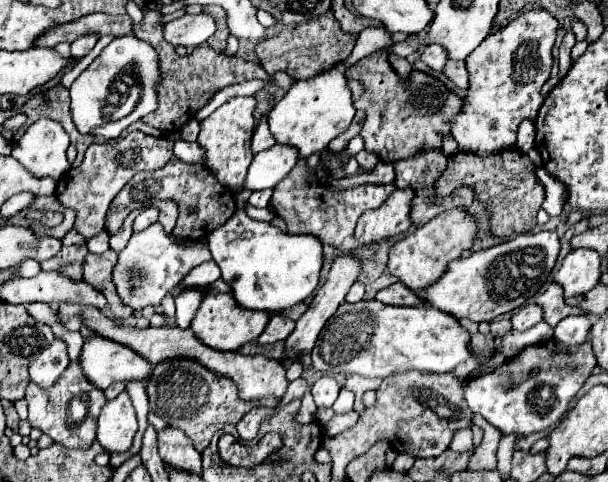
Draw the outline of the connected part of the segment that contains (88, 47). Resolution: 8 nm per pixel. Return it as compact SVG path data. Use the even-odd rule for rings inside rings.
M83 35L71 44L71 56L78 59L83 58L90 53L97 41L96 35Z

